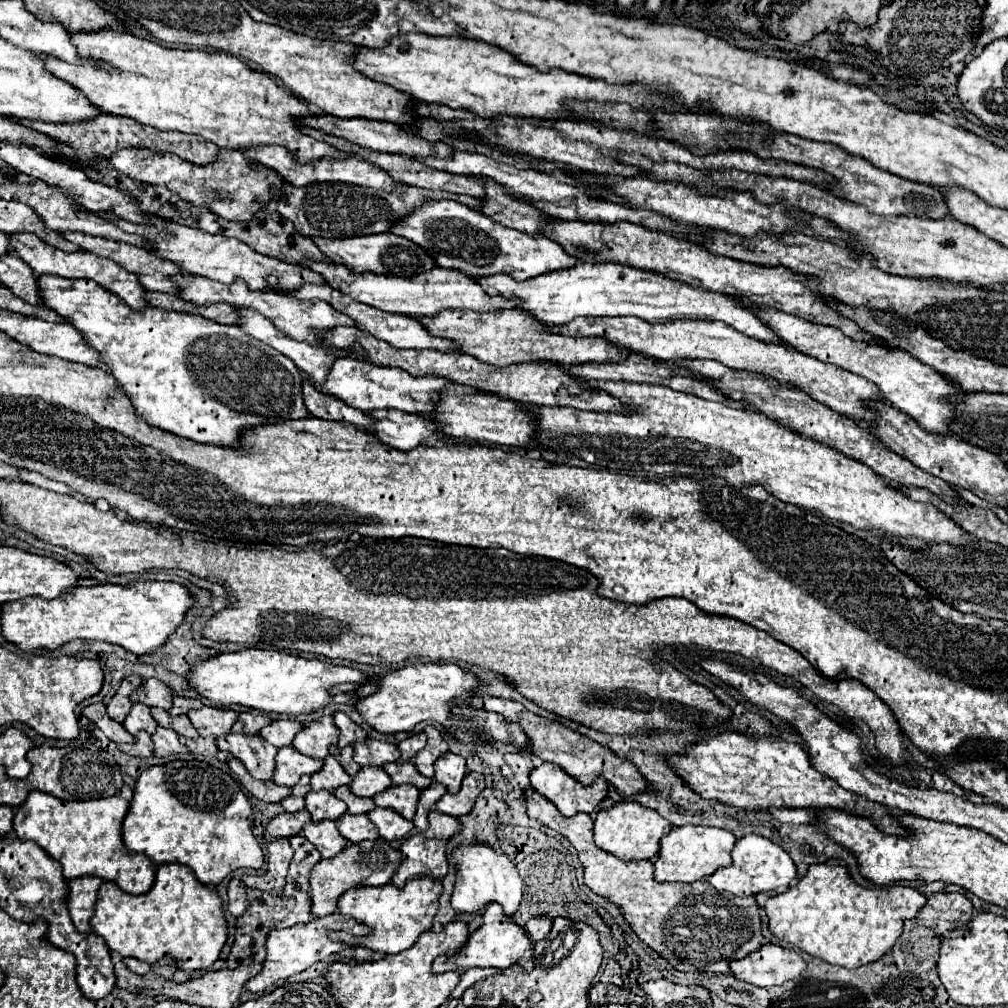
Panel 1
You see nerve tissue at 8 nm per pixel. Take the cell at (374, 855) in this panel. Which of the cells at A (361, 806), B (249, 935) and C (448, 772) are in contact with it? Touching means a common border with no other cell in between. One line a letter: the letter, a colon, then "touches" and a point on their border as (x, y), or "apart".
A: apart
B: touches (310, 888)
C: apart

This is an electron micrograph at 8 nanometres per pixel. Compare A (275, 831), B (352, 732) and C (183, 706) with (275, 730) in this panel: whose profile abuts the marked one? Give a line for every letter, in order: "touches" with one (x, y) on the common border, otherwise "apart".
A: apart
B: apart
C: apart

